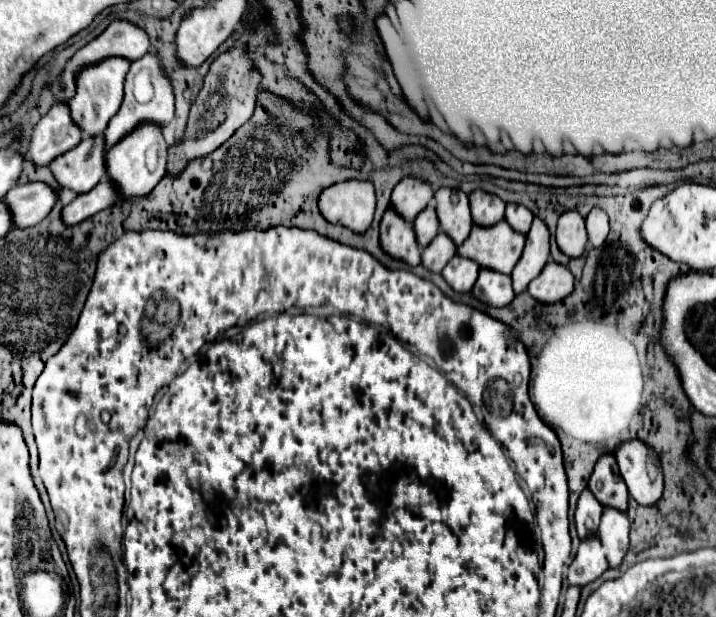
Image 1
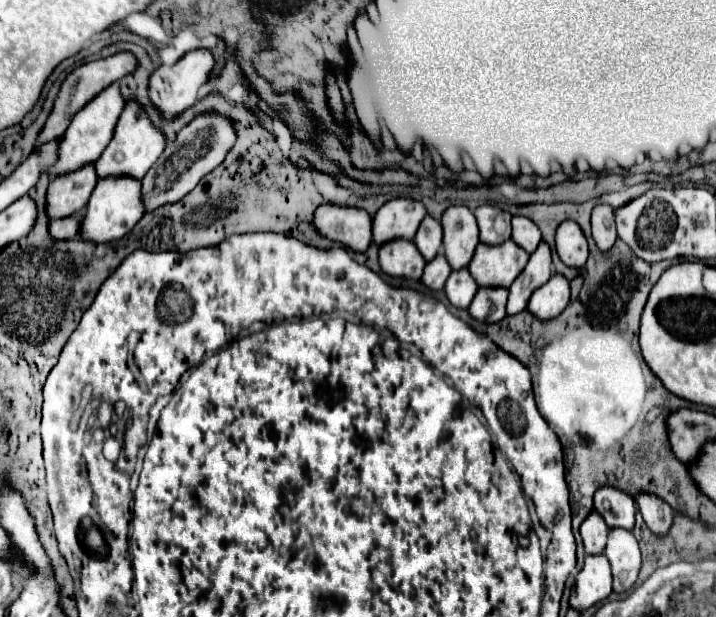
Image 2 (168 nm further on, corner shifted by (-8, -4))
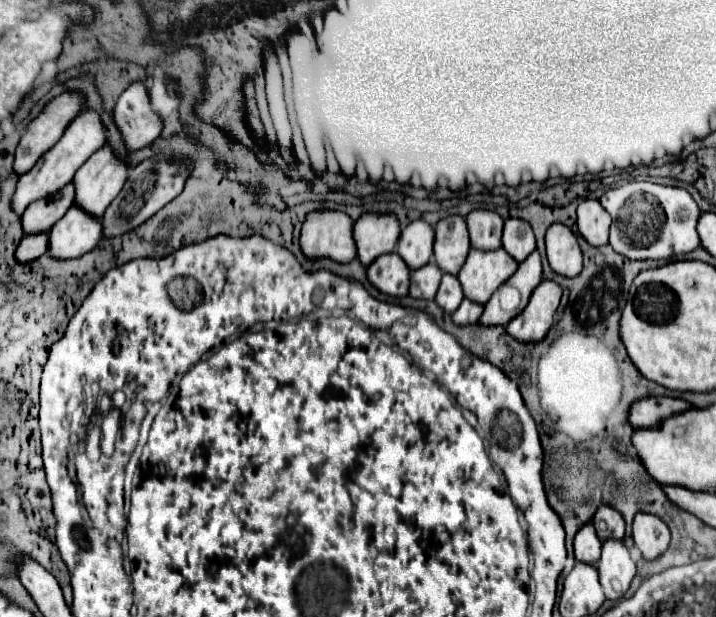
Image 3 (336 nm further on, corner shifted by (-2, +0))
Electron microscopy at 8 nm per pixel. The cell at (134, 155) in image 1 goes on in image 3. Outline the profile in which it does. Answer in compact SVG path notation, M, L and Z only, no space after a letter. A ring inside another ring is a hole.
M74 204L50 230L50 254L56 258L80 258L104 238L102 220Z

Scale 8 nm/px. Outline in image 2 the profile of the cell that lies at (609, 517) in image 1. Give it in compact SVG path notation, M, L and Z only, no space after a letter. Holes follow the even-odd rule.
M624 528L610 530L604 554L612 566L614 592L620 594L630 590L638 578L640 564L642 564L638 540L634 538L634 534Z

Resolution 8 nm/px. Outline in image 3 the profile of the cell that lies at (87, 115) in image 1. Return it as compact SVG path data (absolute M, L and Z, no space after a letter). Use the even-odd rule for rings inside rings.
M84 108L84 110L74 118L74 122L68 124L68 128L66 128L66 132L62 134L62 138L60 138L46 154L42 154L42 158L34 164L34 168L32 168L30 172L26 172L26 174L20 176L20 182L18 182L14 200L12 200L14 210L16 210L18 214L22 214L24 208L26 208L30 202L34 202L34 200L38 200L38 198L44 198L44 196L48 196L48 194L58 192L64 184L68 184L68 182L74 178L76 170L78 170L98 148L102 148L102 142L106 142L106 134L104 134L104 124L102 124L100 114L98 114L96 110L92 110L92 108Z

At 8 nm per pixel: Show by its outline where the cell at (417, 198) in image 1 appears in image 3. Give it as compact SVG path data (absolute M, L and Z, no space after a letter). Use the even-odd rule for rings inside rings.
M366 212L354 224L354 240L358 260L368 266L378 256L394 252L400 236L400 220L396 214Z

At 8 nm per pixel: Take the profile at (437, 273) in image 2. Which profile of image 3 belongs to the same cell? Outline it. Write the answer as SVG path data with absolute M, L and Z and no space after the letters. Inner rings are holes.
M428 262L426 266L414 270L410 276L410 296L432 300L438 292L442 274L444 272L438 268L436 262Z

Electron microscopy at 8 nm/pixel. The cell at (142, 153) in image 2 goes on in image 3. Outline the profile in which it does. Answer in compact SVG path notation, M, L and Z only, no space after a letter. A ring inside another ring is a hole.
M106 142L98 152L94 152L86 164L76 172L76 204L86 208L94 216L102 216L106 206L120 194L126 184L130 166L124 158L116 156L112 146Z

